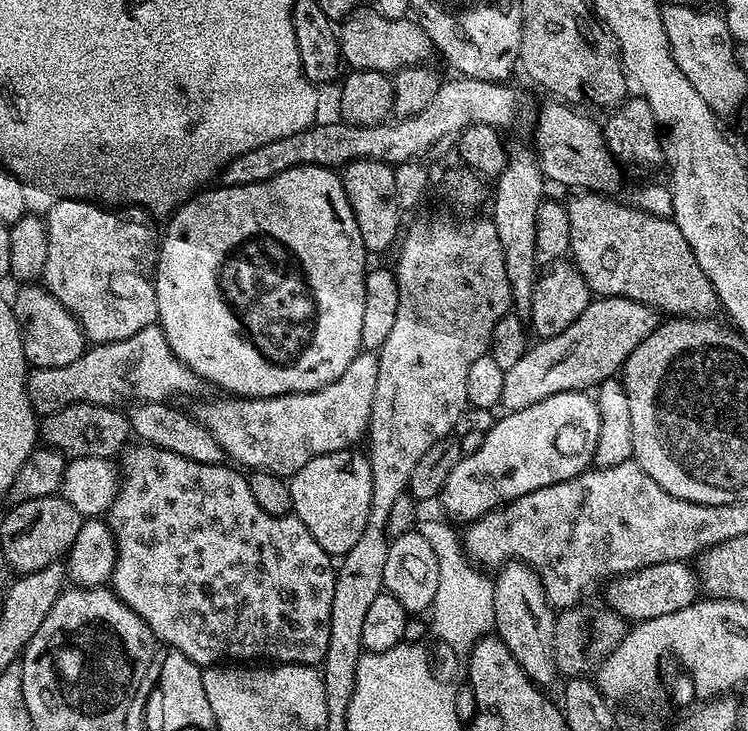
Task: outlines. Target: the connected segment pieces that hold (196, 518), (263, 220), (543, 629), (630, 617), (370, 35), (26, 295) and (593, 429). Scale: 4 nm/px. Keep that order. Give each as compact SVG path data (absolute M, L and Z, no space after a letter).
M143 442L133 443L119 457L120 489L106 513L108 529L116 539L116 565L112 571L110 587L119 600L126 602L126 606L130 606L130 610L134 610L134 614L138 614L138 618L142 618L142 622L150 626L153 636L161 645L186 654L186 658L190 658L190 662L195 664L216 666L221 662L232 661L323 665L324 655L330 646L330 606L334 606L336 568L333 557L322 550L322 546L318 546L314 534L306 530L306 526L296 515L266 514L266 510L262 510L262 506L254 502L254 494L250 494L247 475L235 467L232 469L227 466L232 467L224 462L194 462L190 458L182 458L182 454L174 454L170 450L162 450Z
M303 164L266 182L229 188L215 187L204 190L209 192L201 191L193 195L171 213L167 221L168 229L165 232L163 229L158 244L156 314L160 329L166 334L166 342L170 342L170 350L174 350L177 358L201 381L208 383L209 380L224 391L221 393L236 398L285 396L288 392L313 392L326 387L337 380L345 372L346 366L350 366L350 362L354 362L354 358L362 351L362 310L366 303L364 277L370 260L369 253L364 251L362 234L358 234L358 222L354 218L354 210L350 210L343 179L333 169Z
M509 562L495 573L492 586L494 594L494 632L500 640L514 654L518 666L522 666L525 674L531 678L537 686L552 684L558 680L556 670L556 651L554 650L554 638L556 637L557 613L551 604L548 603L540 576L528 564Z
M682 560L658 562L637 572L627 572L607 581L603 589L603 603L624 617L628 622L639 622L650 618L662 618L662 614L674 614L674 610L682 610L690 606L698 598L701 591L700 581L697 580L693 567Z
M361 6L350 13L339 25L338 35L343 63L357 72L374 70L395 74L415 64L431 61L431 56L434 56L432 39L424 33L419 22L412 18L391 20L372 6Z
M39 283L20 284L14 296L16 319L22 325L24 333L24 353L32 368L50 366L70 366L86 350L86 337L76 316L54 298Z
M587 391L550 394L550 398L542 398L534 402L534 406L526 406L526 410L510 412L501 417L492 429L484 432L482 446L478 446L474 454L461 455L458 466L450 470L450 478L446 478L442 486L438 504L449 512L447 515L453 521L481 520L487 512L494 512L505 504L511 504L513 500L542 486L566 482L570 478L581 476L583 472L589 471L593 463L592 455L598 446L600 415L595 399Z

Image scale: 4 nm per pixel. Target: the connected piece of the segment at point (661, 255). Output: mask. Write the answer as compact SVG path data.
M576 194L572 201L567 201L566 207L568 217L570 218L570 260L575 264L576 269L582 274L582 278L588 283L589 288L597 297L605 296L621 296L627 300L634 302L642 302L643 304L651 304L656 311L668 318L708 318L713 315L712 311L717 311L718 301L716 299L716 291L711 282L706 278L706 274L702 270L702 266L698 266L698 258L694 258L694 250L690 250L690 246L686 242L686 238L682 238L682 230L678 230L676 221L666 217L652 216L650 213L640 211L635 206L623 208L620 204L615 204L615 199L605 198L600 194Z

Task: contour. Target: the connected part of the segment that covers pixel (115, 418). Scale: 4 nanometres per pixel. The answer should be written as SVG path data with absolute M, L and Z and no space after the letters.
M71 404L66 410L43 417L38 424L43 443L57 448L65 457L102 456L116 458L129 447L132 427L119 407L106 404Z

